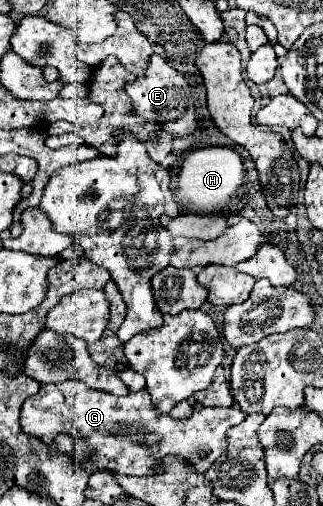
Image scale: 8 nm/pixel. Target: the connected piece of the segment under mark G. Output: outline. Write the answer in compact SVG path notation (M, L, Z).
M77 379L41 385L39 393L29 397L21 409L23 431L43 439L49 451L57 453L51 445L57 433L71 433L79 439L87 439L93 447L91 463L77 463L83 471L95 473L109 469L125 475L157 473L159 459L165 455L181 455L183 459L191 461L197 473L203 473L225 453L227 431L241 423L241 419L245 419L245 413L237 407L207 407L195 411L189 419L175 421L169 415L155 411L147 391L115 397L89 389Z

